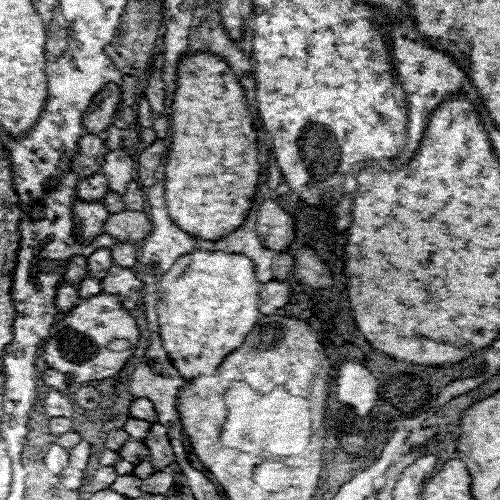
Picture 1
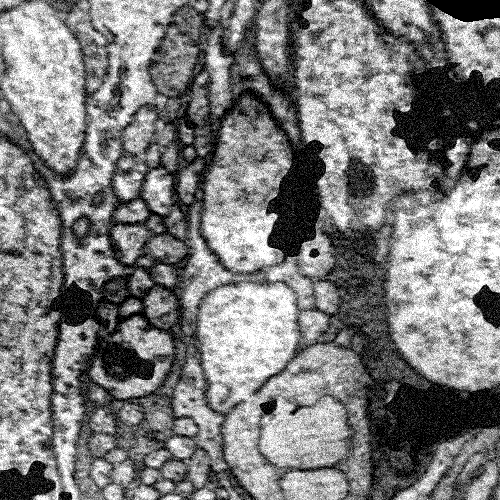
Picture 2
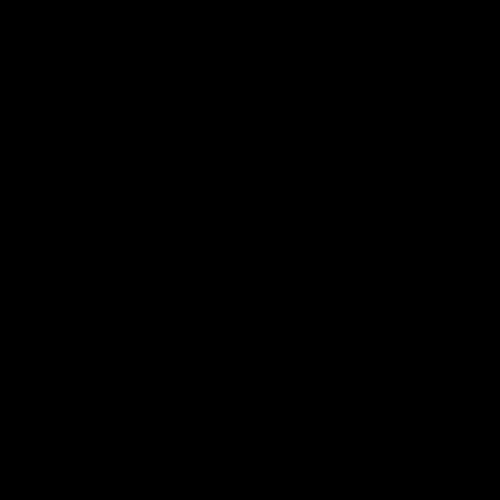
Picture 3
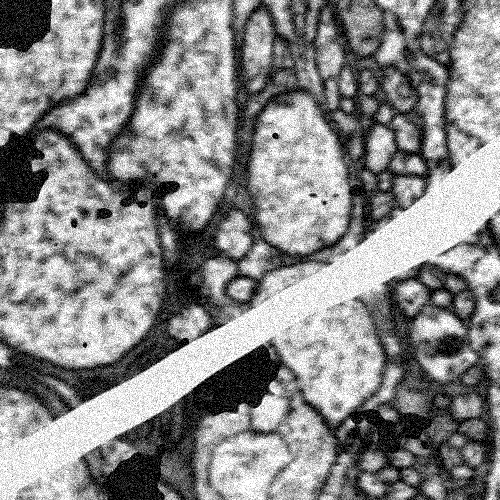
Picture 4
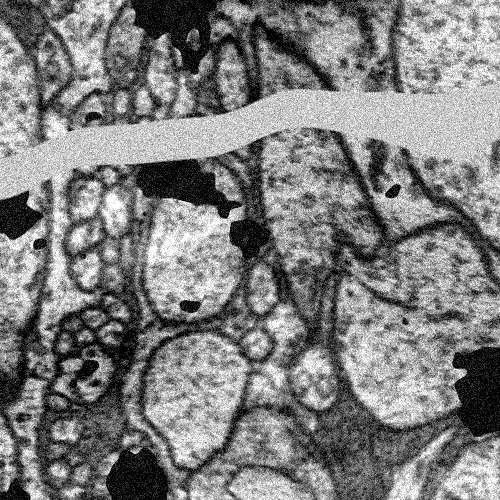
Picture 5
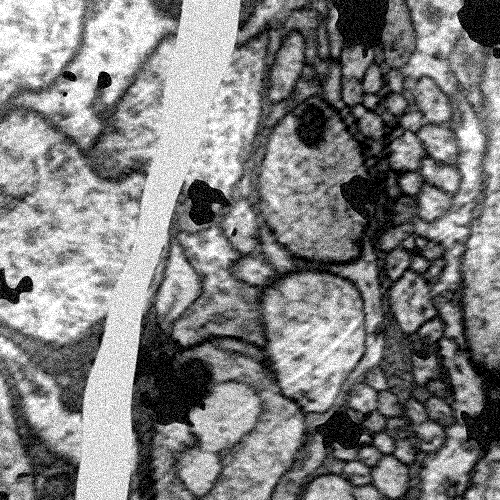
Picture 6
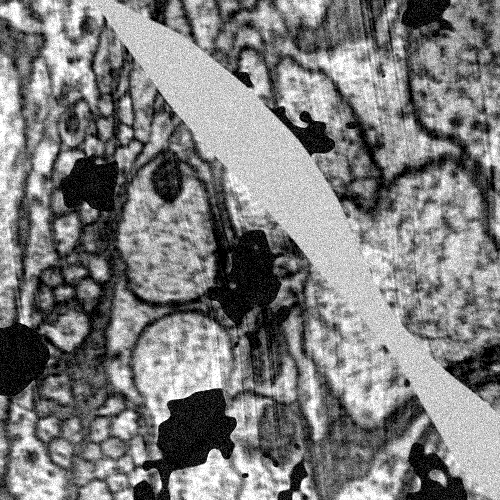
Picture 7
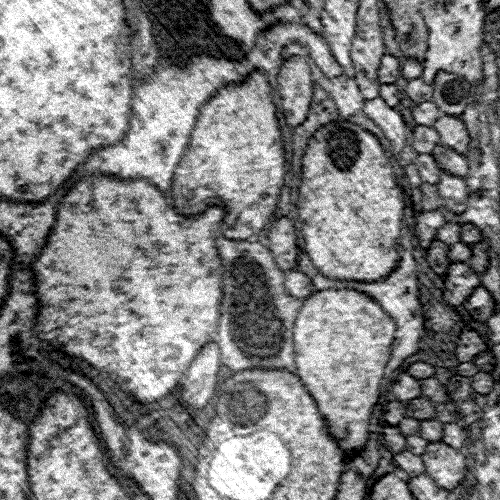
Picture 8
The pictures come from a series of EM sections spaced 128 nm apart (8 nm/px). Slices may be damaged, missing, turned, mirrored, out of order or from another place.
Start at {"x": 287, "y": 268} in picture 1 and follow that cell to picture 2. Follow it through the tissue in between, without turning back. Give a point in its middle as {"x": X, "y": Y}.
{"x": 326, "y": 293}

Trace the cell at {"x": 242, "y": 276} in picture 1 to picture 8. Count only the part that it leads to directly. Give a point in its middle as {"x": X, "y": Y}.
{"x": 342, "y": 341}

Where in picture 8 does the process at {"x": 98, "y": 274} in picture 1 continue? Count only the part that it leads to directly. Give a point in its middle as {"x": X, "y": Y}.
{"x": 450, "y": 235}

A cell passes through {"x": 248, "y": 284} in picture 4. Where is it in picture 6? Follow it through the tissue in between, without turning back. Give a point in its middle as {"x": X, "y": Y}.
{"x": 257, "y": 274}

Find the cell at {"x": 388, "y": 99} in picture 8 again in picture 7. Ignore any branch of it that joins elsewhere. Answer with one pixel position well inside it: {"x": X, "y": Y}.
{"x": 124, "y": 134}

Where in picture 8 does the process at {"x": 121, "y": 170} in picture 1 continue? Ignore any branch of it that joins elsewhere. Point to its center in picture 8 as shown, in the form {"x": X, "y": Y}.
{"x": 426, "y": 140}

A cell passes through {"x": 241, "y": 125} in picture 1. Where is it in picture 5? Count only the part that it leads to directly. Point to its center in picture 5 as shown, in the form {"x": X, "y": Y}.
{"x": 194, "y": 262}

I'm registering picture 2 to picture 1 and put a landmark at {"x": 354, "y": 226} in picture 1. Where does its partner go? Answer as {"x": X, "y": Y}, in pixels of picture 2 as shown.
{"x": 397, "y": 240}

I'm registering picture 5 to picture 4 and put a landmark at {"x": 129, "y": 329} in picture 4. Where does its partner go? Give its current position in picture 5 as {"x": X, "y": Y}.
{"x": 373, "y": 376}

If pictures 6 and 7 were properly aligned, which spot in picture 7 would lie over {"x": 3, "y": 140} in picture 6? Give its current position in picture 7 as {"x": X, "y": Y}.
{"x": 465, "y": 172}

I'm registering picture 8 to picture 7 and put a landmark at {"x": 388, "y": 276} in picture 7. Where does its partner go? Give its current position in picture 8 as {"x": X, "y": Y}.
{"x": 155, "y": 263}

